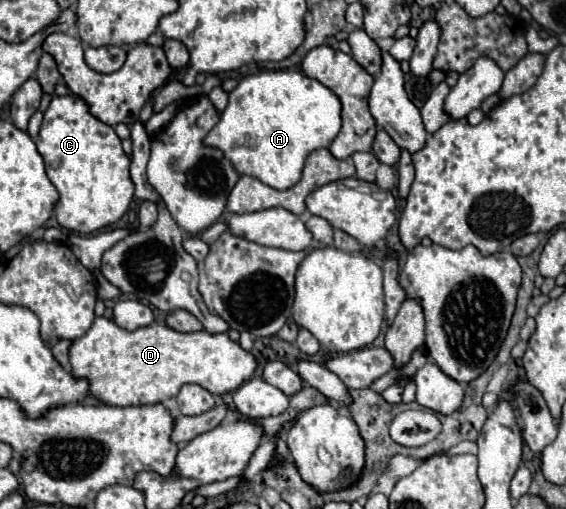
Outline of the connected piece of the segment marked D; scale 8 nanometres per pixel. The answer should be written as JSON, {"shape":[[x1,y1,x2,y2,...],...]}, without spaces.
{"shape":[[97,316,85,336,71,340,69,364,71,364,71,374,75,378,85,378,89,382,89,394,109,406,157,404,177,396,181,386,189,382,203,386,215,396,225,394,229,390,239,388,245,380,249,380,257,366,255,358,249,352,245,352,237,342,233,342,227,334,209,334,205,330,183,334,165,324,149,324,145,328,127,332,105,316]]}

